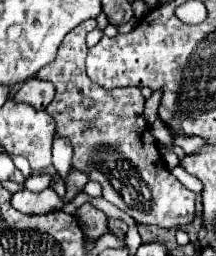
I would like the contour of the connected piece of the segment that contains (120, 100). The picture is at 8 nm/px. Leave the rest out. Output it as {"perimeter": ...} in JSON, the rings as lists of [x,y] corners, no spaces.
{"perimeter":[[[88,19],[82,25],[78,25],[74,31],[70,31],[62,45],[58,47],[58,55],[52,63],[48,63],[44,69],[38,71],[38,79],[48,79],[56,85],[56,97],[46,107],[46,111],[56,121],[56,133],[70,139],[74,147],[72,155],[72,167],[82,169],[88,173],[92,181],[98,181],[102,185],[102,197],[116,205],[120,211],[128,213],[136,223],[142,225],[158,225],[164,229],[180,229],[184,225],[190,225],[196,215],[196,195],[188,191],[164,165],[158,143],[154,141],[142,111],[144,111],[144,97],[138,87],[126,87],[126,89],[104,89],[90,81],[84,69],[86,59],[86,35],[96,29],[96,21]]]}

